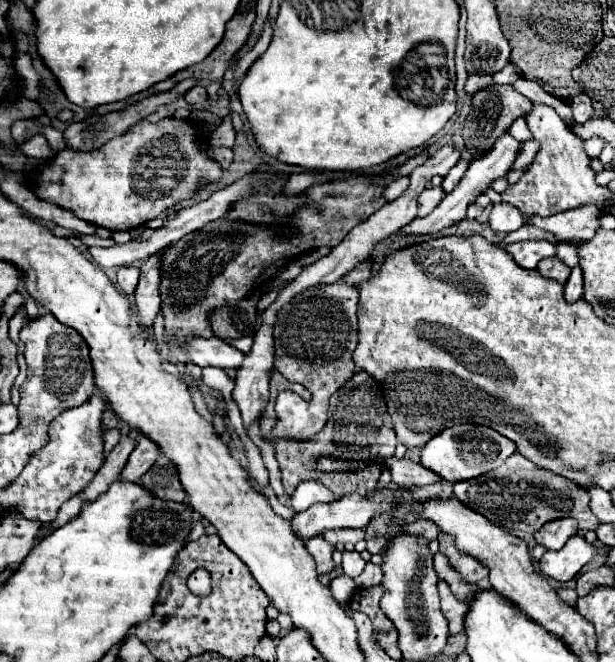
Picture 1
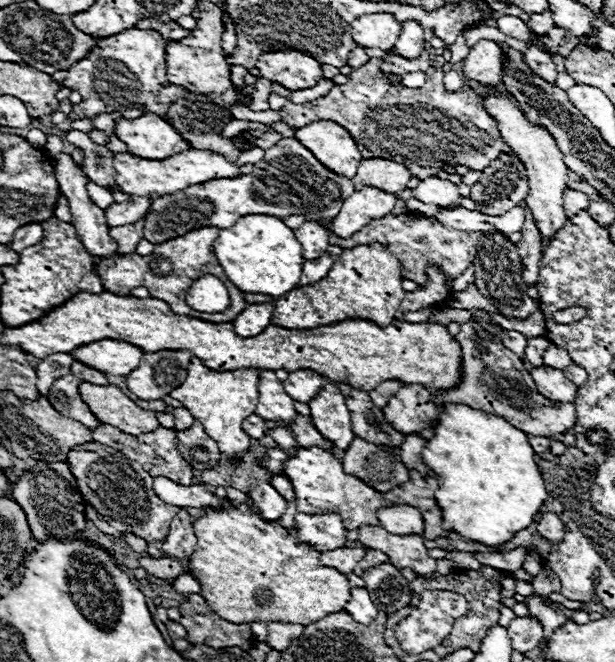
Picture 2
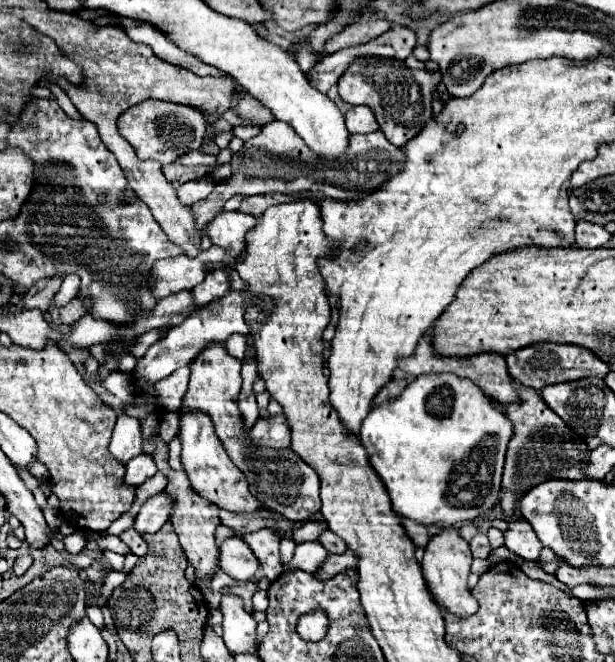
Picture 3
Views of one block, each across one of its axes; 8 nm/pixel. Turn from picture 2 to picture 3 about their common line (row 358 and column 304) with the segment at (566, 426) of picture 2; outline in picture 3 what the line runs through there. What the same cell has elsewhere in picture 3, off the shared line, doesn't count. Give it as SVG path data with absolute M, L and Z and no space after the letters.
M212 344L208 346L192 364L192 376L188 390L182 398L184 412L202 412L208 414L214 422L216 436L220 438L226 454L232 458L236 468L240 468L250 484L250 492L264 502L264 506L272 512L282 514L292 522L310 520L316 512L320 512L320 490L318 490L318 474L292 450L292 448L258 448L250 442L250 432L244 430L242 412L238 410L238 394L242 388L240 378L242 362L228 356L224 346Z

